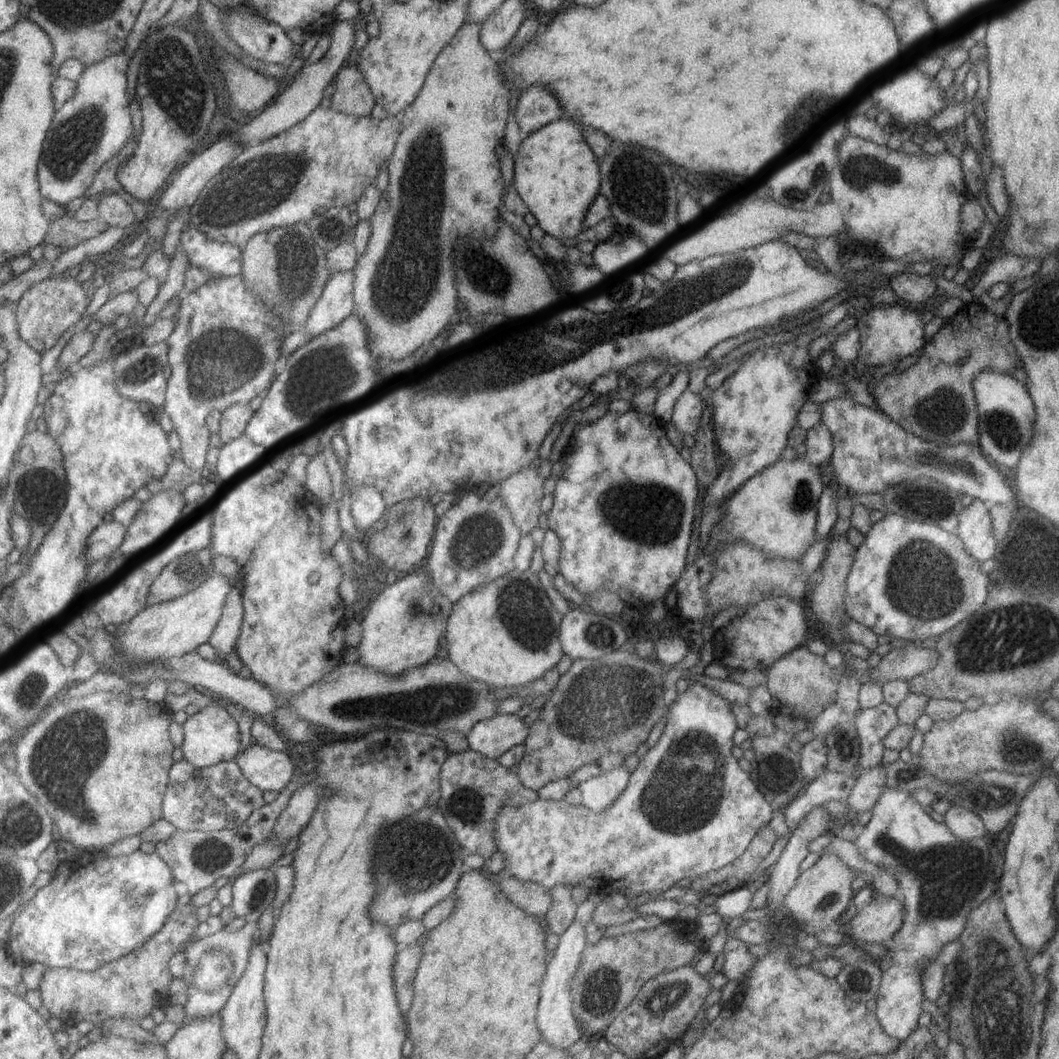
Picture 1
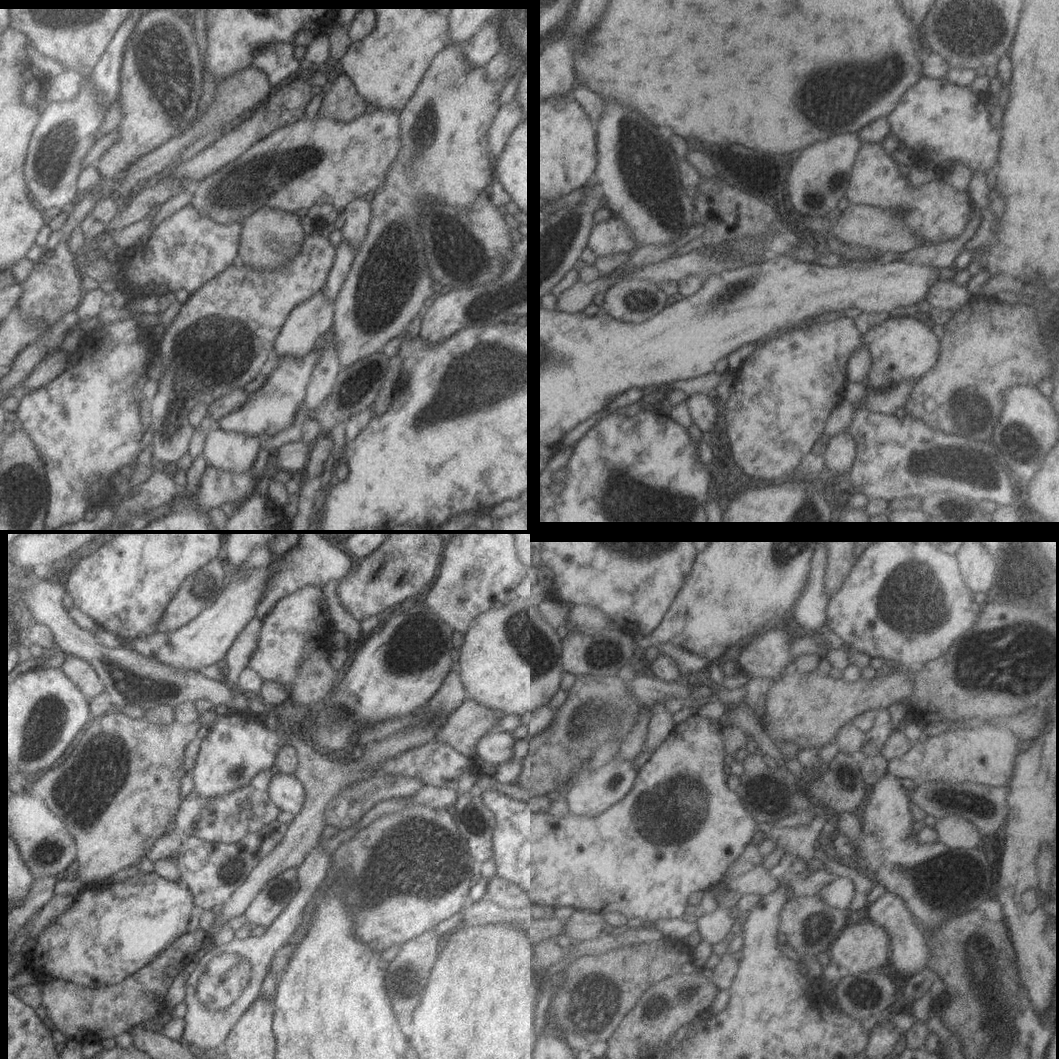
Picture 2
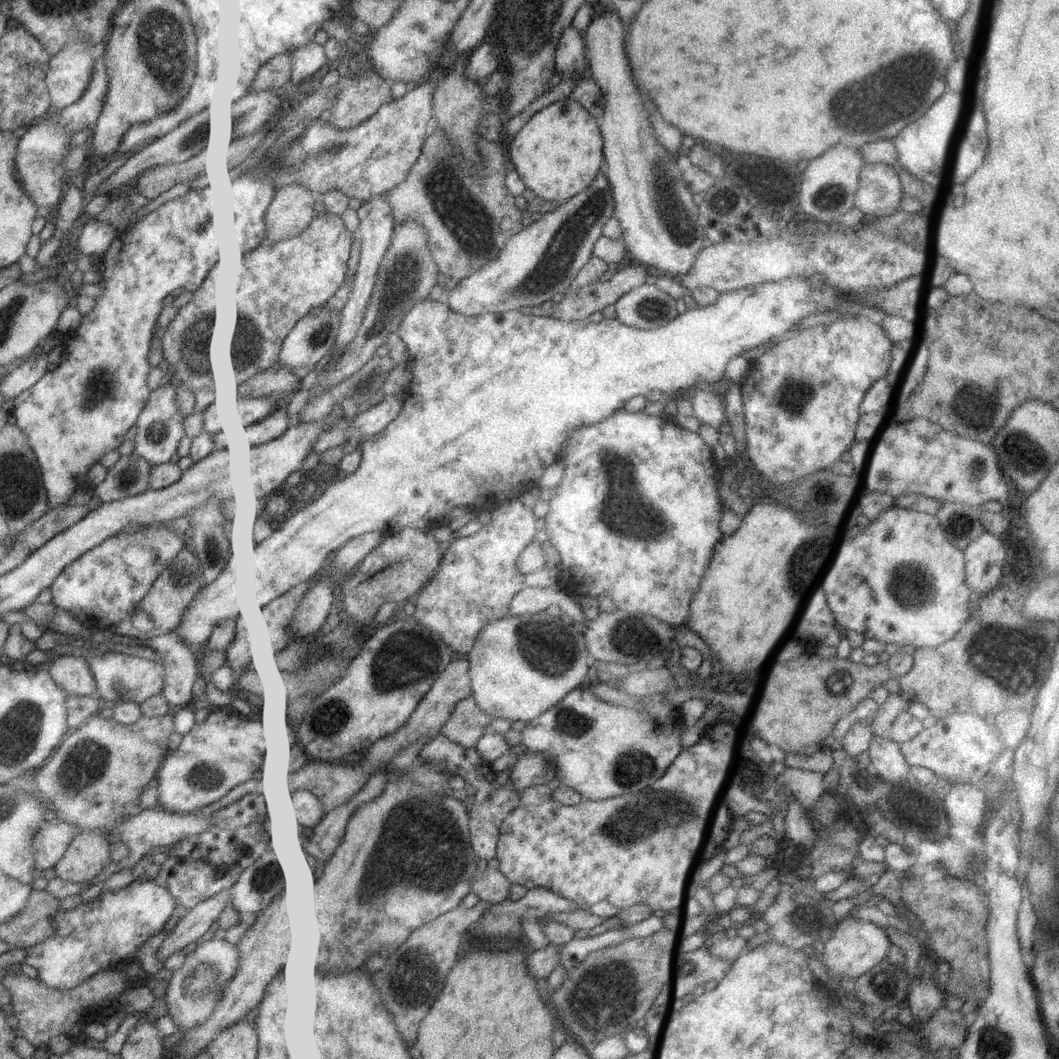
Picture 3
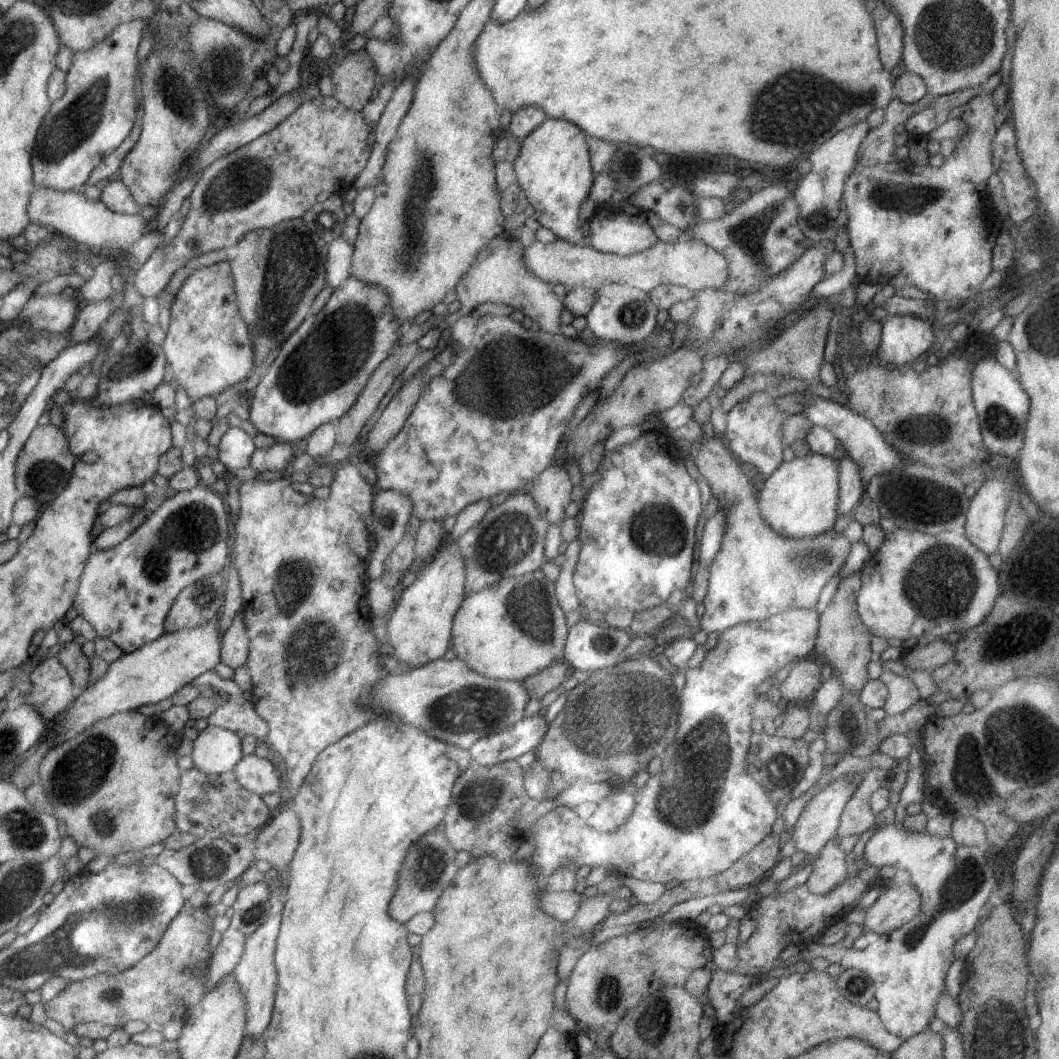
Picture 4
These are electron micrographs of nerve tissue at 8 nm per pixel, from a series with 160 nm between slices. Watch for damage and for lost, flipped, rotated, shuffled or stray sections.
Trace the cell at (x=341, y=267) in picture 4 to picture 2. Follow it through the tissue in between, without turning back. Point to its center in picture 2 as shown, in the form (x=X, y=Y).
(x=313, y=319)

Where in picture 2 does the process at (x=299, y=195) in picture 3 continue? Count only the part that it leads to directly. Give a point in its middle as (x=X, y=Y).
(x=269, y=239)

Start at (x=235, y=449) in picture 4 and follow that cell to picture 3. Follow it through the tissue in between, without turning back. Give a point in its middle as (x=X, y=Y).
(x=275, y=425)

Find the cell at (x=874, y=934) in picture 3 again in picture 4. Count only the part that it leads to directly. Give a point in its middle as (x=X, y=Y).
(x=897, y=905)

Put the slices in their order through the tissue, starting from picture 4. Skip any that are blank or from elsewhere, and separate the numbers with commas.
4, 1, 2, 3

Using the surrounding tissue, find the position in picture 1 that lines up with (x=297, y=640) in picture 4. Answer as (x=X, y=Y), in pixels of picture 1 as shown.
(x=288, y=625)

